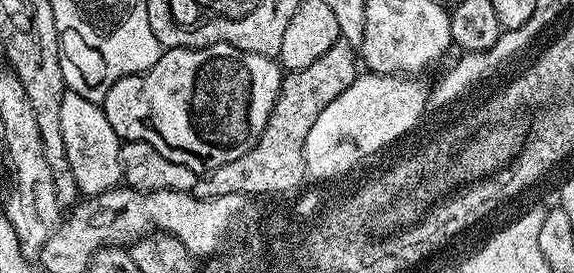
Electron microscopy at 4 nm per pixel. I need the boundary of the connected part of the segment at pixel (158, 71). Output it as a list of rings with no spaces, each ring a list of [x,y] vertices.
[[[205,45],[202,49],[166,49],[158,62],[146,72],[133,73],[112,83],[108,95],[100,104],[102,110],[108,115],[108,123],[112,123],[112,131],[116,131],[116,135],[123,142],[143,141],[156,147],[156,151],[160,151],[160,155],[164,155],[164,159],[172,159],[172,163],[181,163],[183,167],[188,167],[199,175],[208,175],[212,170],[224,167],[224,163],[232,163],[236,159],[240,159],[240,155],[249,151],[260,139],[260,135],[264,135],[264,127],[272,115],[272,107],[278,98],[283,76],[284,70],[275,58],[240,51],[231,45]]]

